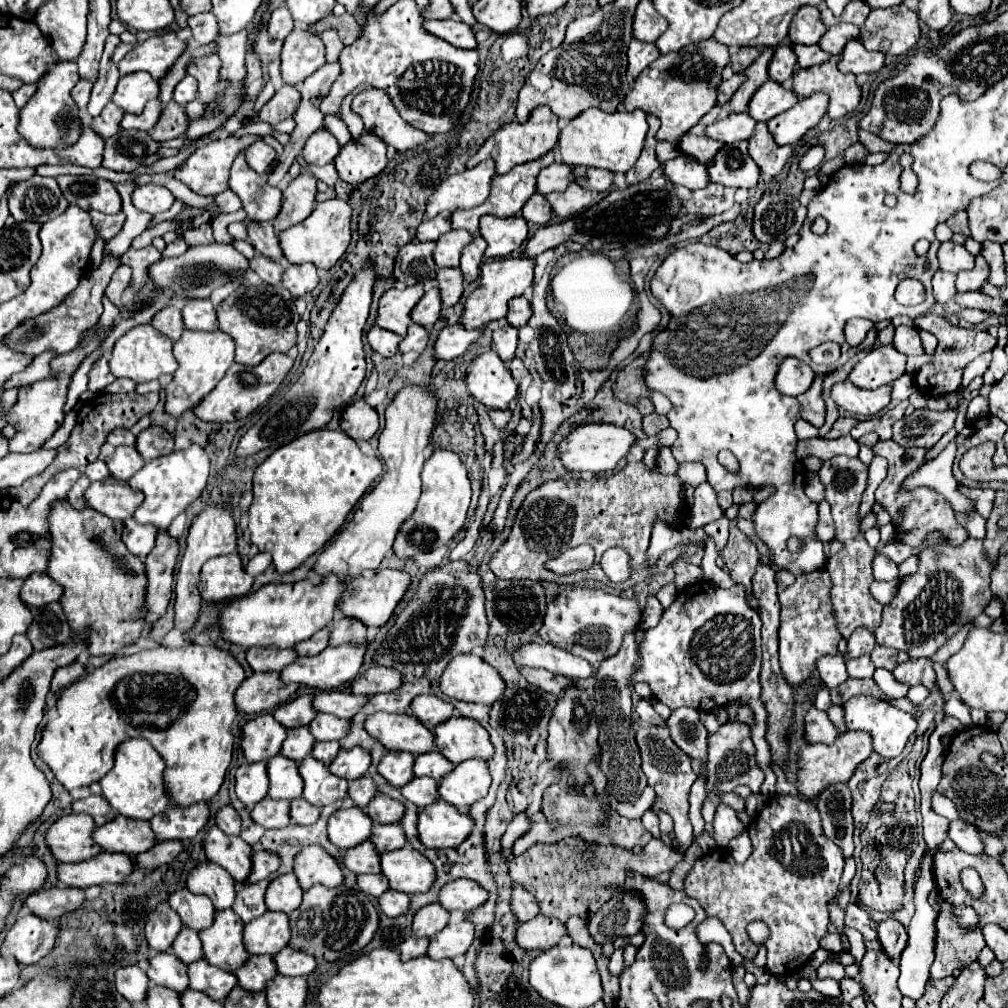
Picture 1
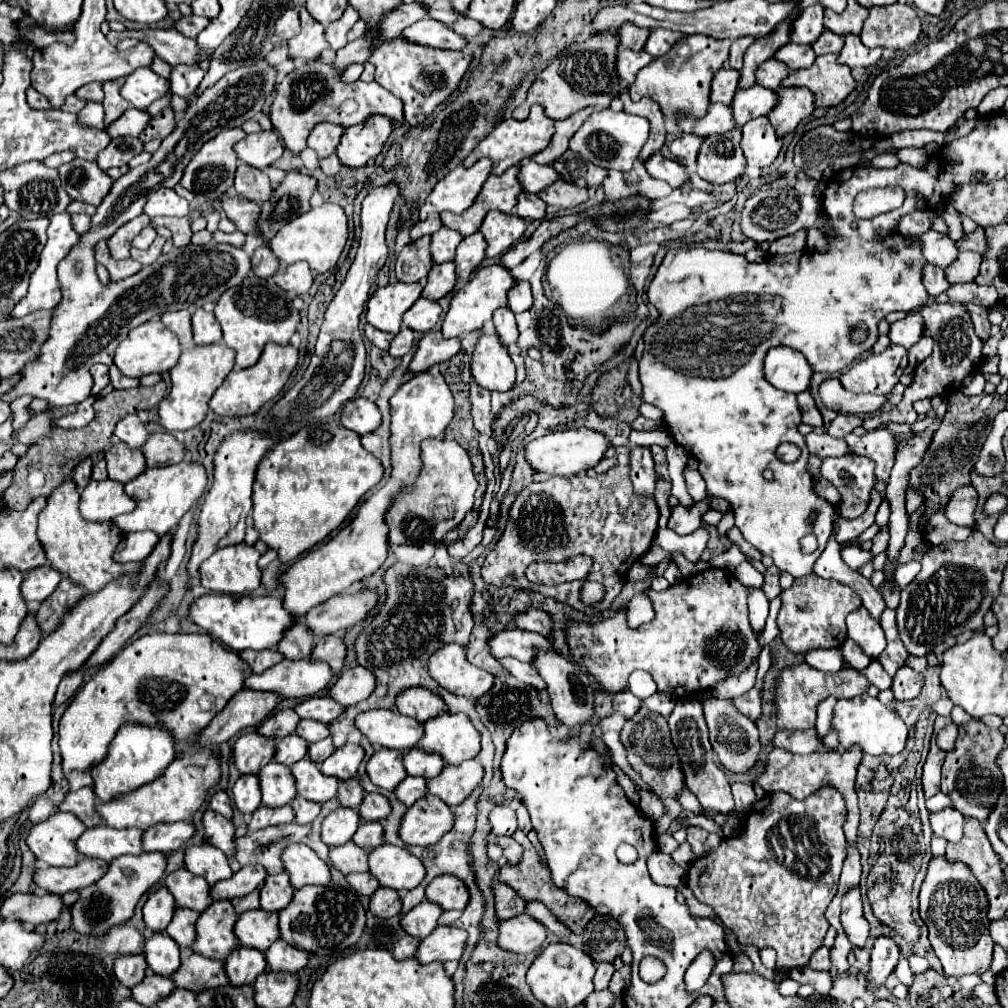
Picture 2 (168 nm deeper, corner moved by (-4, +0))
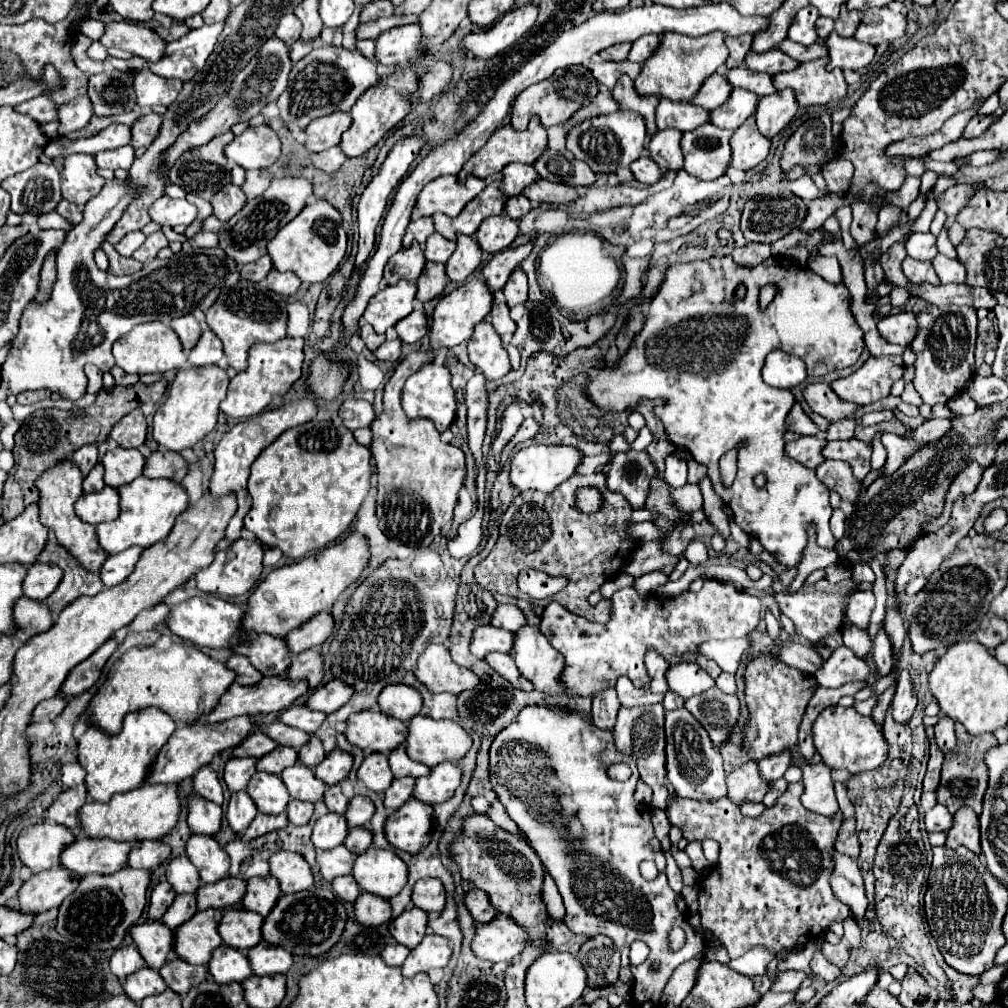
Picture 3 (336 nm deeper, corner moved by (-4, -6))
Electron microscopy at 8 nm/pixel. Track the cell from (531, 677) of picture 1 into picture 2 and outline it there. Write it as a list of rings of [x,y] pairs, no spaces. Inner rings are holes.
[[[505,657],[499,661],[505,669],[509,669],[511,675],[515,675],[519,681],[535,687],[535,689],[545,689],[545,681],[541,679],[541,675],[537,675],[537,669],[533,665],[527,665],[527,663],[521,663],[517,659],[511,659],[511,657]]]

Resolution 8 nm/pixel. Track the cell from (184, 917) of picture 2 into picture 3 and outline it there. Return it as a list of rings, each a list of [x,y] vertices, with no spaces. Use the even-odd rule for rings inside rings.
[[[181,893],[175,897],[173,905],[167,909],[167,913],[163,915],[163,923],[173,931],[179,925],[183,925],[187,919],[191,919],[195,915],[197,907],[195,907],[195,895],[191,893]]]

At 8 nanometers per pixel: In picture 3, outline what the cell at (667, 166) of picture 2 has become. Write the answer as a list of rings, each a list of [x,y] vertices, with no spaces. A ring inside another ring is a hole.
[[[641,155],[637,161],[633,161],[633,165],[629,167],[633,177],[639,181],[639,183],[647,183],[647,185],[653,185],[657,183],[657,179],[661,177],[661,171],[659,171],[659,165],[655,161],[651,161],[649,157]]]

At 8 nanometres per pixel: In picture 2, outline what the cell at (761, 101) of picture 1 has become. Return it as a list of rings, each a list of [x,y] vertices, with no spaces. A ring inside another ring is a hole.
[[[749,87],[749,89],[739,89],[735,93],[735,99],[731,103],[733,107],[733,117],[739,125],[745,125],[747,121],[769,115],[773,107],[777,105],[777,93],[769,91],[767,87]]]

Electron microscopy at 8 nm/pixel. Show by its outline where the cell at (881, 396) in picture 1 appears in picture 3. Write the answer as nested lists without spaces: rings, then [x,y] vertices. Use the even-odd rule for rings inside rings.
[[[813,383],[803,389],[803,397],[809,403],[811,411],[825,417],[827,421],[839,421],[845,417],[855,417],[857,405],[841,401],[827,383]]]

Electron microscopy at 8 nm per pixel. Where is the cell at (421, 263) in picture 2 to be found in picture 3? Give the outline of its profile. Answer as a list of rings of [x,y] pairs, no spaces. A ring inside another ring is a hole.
[[[411,243],[411,247],[401,249],[399,253],[395,253],[387,265],[385,265],[385,279],[389,285],[395,285],[401,279],[407,281],[417,281],[417,277],[421,275],[425,265],[425,257],[423,257],[423,249],[419,247],[419,243]]]

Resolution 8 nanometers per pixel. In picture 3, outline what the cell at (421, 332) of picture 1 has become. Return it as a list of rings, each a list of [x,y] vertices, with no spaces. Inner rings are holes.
[[[385,341],[375,353],[373,353],[379,361],[387,361],[387,363],[395,363],[401,357],[401,341]]]

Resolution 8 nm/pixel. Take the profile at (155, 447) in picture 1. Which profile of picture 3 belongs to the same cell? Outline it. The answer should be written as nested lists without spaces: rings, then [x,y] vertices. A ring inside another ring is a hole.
[[[159,449],[147,459],[143,475],[149,479],[171,479],[179,483],[187,471],[187,461],[181,457],[181,453]]]

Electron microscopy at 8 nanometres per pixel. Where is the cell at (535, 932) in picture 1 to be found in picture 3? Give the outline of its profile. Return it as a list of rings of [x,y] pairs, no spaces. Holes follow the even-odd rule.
[[[497,915],[493,921],[485,925],[475,925],[475,937],[471,949],[475,957],[485,961],[505,961],[509,963],[513,957],[521,953],[527,945],[527,933],[511,917]]]

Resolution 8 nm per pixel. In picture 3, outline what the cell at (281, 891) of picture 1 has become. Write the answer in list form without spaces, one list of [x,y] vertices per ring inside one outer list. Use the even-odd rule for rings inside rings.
[[[251,877],[247,879],[247,889],[245,889],[245,897],[241,899],[241,905],[249,911],[259,913],[261,917],[265,917],[269,913],[269,909],[273,909],[273,905],[277,903],[281,891],[277,881],[273,881],[273,877]]]

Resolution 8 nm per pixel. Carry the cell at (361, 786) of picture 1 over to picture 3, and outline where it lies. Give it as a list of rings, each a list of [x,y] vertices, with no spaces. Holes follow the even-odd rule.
[[[339,785],[329,787],[327,793],[325,793],[325,799],[323,799],[323,801],[325,801],[325,805],[327,805],[329,811],[339,813],[339,815],[343,815],[345,809],[347,809],[347,805],[349,805],[349,799],[341,793],[341,787],[339,787]]]

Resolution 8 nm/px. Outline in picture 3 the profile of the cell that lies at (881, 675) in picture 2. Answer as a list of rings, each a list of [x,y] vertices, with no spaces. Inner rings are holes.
[[[839,647],[833,651],[831,659],[817,669],[815,681],[821,687],[841,687],[851,681],[865,681],[869,675],[869,665],[859,659],[851,649]]]

